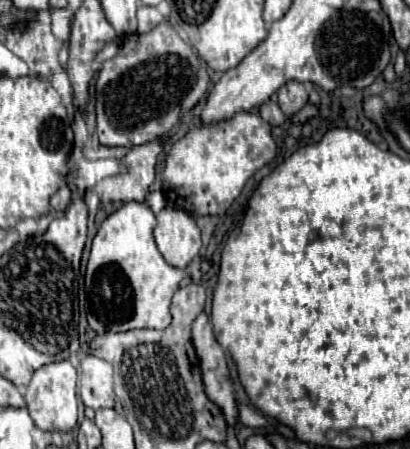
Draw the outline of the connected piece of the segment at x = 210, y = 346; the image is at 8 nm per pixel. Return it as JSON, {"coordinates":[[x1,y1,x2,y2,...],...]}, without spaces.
{"coordinates":[[204,312,198,314,198,318,194,318,192,322,192,342,200,358,206,396,220,406,220,410,226,416,226,422,234,426,238,422,238,408,234,402,234,390,226,364,226,354,222,346,216,342,210,318]]}

